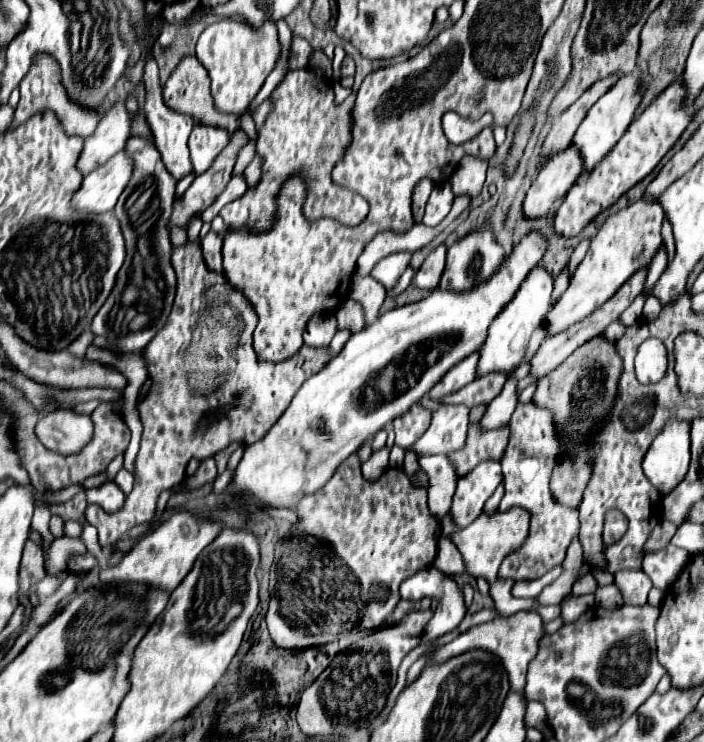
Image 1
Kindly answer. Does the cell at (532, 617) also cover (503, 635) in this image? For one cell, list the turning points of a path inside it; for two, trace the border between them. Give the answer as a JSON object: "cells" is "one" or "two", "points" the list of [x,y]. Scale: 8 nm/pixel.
{"cells":"one","points":[[505,638]]}

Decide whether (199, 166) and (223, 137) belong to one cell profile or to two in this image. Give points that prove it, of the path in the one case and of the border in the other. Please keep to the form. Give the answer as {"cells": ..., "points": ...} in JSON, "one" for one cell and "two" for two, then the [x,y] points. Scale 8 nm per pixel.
{"cells":"one","points":[[212,149]]}

